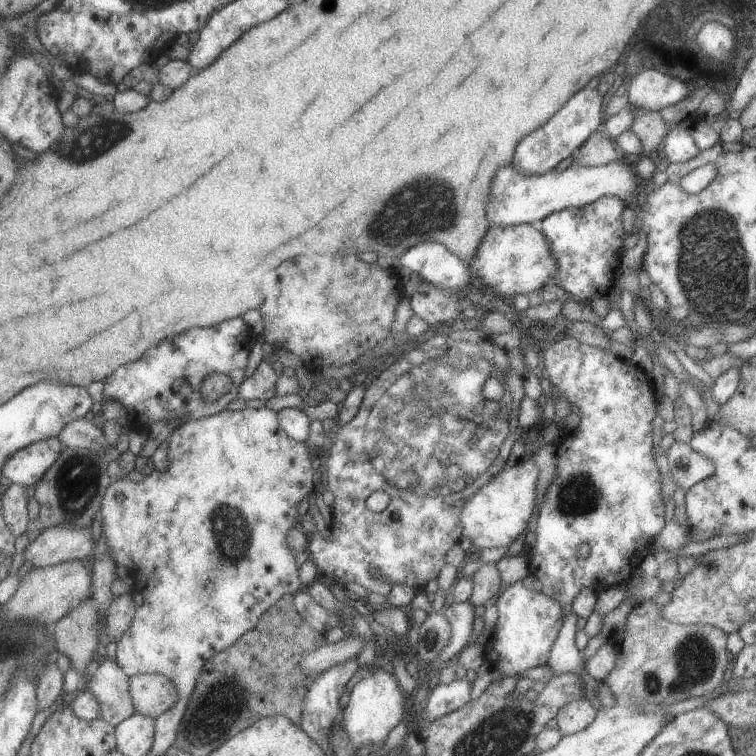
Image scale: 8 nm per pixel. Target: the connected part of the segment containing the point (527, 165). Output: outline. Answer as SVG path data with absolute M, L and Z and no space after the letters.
M587 86L570 96L545 124L526 134L516 144L511 166L522 175L540 175L553 169L563 158L572 155L591 133L601 129L599 106L602 98L596 88L592 90Z

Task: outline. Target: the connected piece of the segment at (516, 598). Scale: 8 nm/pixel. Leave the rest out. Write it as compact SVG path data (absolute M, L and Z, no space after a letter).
M520 581L509 585L494 604L498 617L491 633L491 650L485 650L485 658L495 670L505 677L518 674L547 663L551 645L562 625L563 612L560 604L542 592L528 590Z

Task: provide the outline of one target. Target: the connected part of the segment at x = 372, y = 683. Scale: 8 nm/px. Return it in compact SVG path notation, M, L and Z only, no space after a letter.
M372 668L351 688L350 692L343 699L343 717L340 726L345 730L349 742L355 746L355 750L378 742L385 742L388 733L408 716L406 705L407 693L399 686L395 676L387 672L385 668Z

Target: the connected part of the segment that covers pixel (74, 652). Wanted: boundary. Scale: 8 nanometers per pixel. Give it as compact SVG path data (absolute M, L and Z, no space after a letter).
M93 600L80 602L53 625L54 648L69 659L81 677L87 679L96 660L96 606Z

